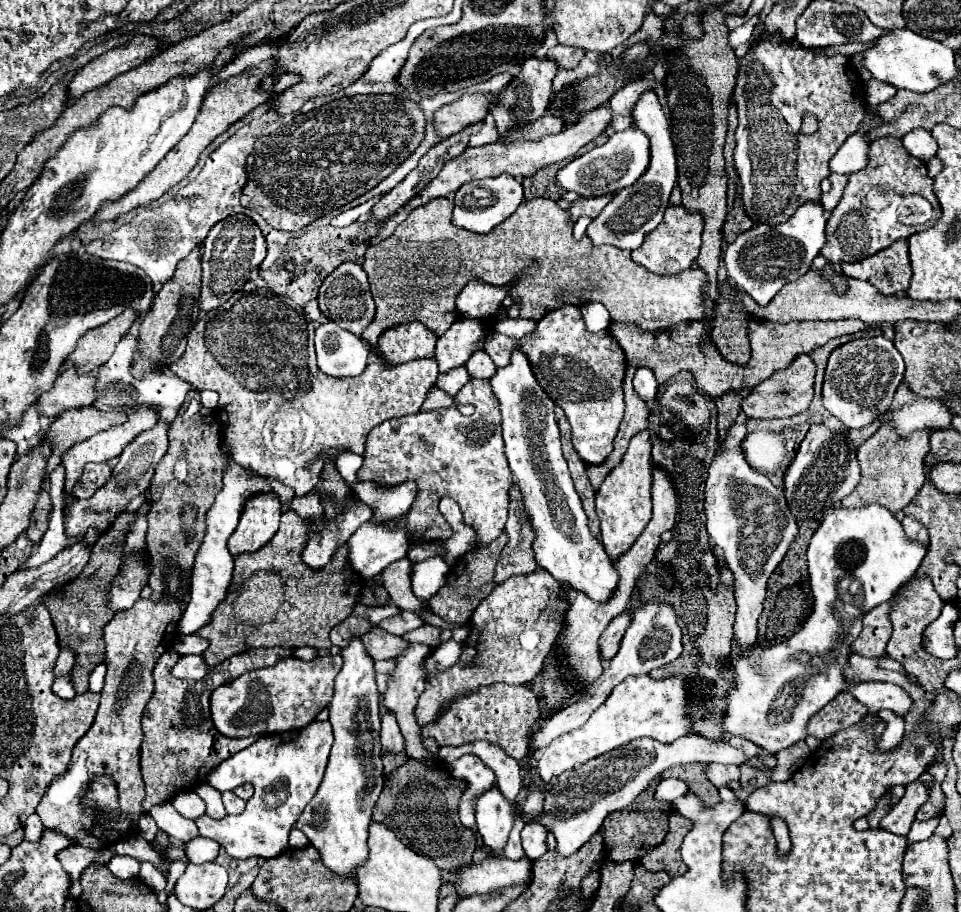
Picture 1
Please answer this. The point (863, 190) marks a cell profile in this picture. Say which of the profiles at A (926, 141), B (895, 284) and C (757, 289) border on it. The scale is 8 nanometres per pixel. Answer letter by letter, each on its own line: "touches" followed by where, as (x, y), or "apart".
A: touches (911, 153)
B: touches (876, 253)
C: touches (825, 237)

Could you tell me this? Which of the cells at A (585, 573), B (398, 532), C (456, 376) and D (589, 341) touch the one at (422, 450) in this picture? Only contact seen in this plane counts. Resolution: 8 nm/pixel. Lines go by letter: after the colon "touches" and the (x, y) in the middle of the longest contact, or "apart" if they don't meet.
A: touches (502, 431)
B: touches (393, 485)
C: touches (461, 388)
D: touches (481, 379)

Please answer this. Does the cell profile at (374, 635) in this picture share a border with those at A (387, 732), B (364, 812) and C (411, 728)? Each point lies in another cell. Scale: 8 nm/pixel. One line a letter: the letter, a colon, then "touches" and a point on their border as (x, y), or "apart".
A: apart
B: touches (366, 649)
C: touches (403, 651)

